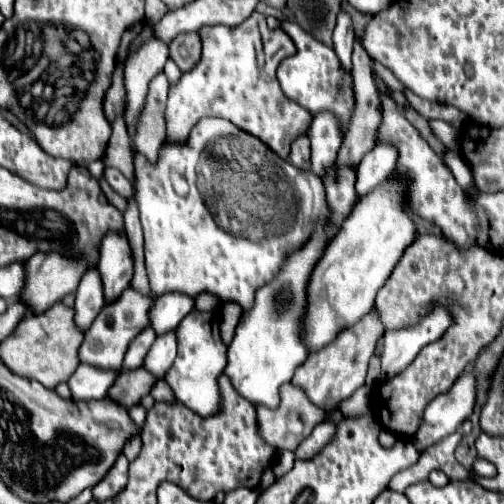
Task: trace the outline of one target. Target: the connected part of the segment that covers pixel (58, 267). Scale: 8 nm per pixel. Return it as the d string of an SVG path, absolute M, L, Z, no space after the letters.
M37 252L25 262L25 286L19 294L19 302L23 302L29 312L41 314L55 302L63 300L65 294L73 294L83 274L85 268L81 268L81 260L65 260L65 256L57 252Z

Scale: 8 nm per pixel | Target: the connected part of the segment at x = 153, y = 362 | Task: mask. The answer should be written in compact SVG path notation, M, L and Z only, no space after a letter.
M173 332L157 336L157 340L153 342L151 350L145 356L143 368L155 378L165 378L167 370L173 366L175 356L177 356L177 342L173 340Z

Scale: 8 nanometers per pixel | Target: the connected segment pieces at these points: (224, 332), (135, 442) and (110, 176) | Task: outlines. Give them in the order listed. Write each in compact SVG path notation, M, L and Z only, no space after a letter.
M225 302L223 304L223 322L221 322L221 336L223 336L223 342L229 344L229 340L233 338L233 332L237 328L237 322L243 314L243 308L237 304L237 302Z
M133 434L133 438L127 440L125 446L123 446L123 454L125 454L127 460L131 462L131 460L139 454L139 450L141 450L141 438L139 438L139 434Z
M105 168L105 172L103 172L103 178L109 182L109 186L117 192L117 194L121 194L123 198L131 198L133 196L133 184L117 170L117 168Z

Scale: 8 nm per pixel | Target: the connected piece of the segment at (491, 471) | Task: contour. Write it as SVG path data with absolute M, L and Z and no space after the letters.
M477 458L477 460L473 462L473 472L477 472L477 476L485 476L485 478L489 478L489 476L495 476L495 474L497 474L495 466L493 466L493 464L489 464L489 462L487 462L487 460L483 460L483 458Z

